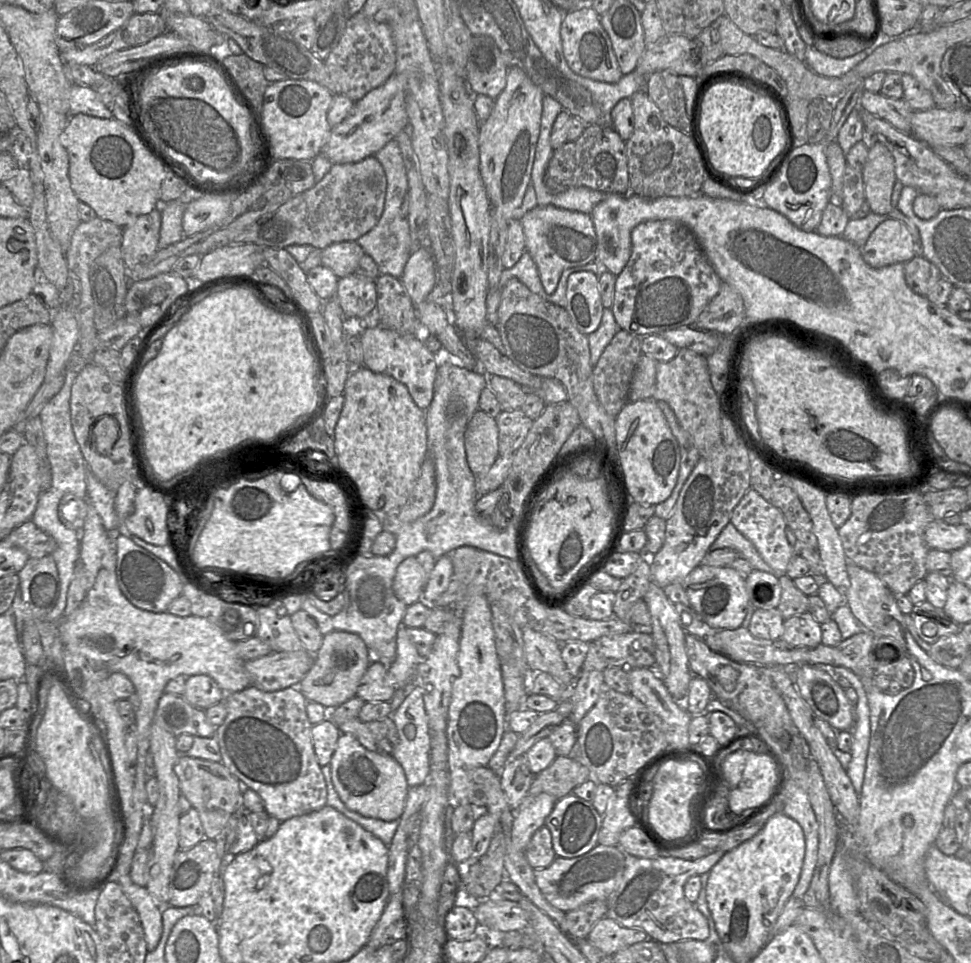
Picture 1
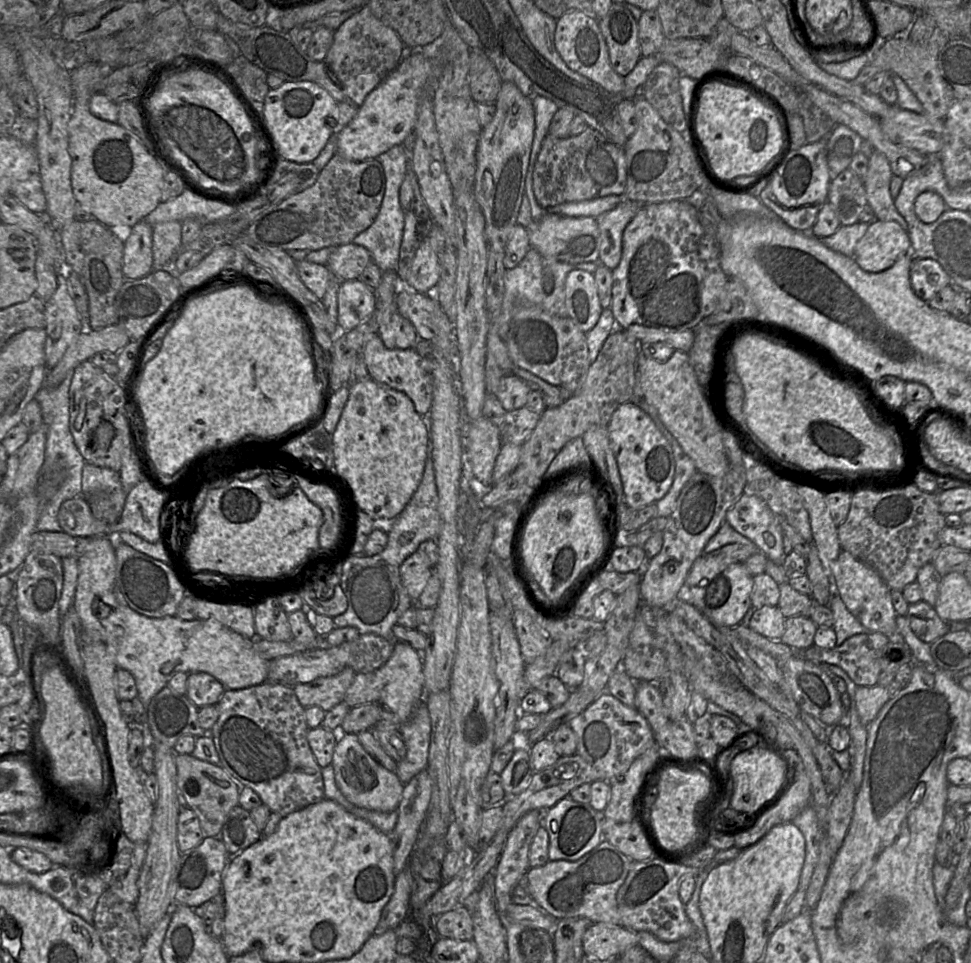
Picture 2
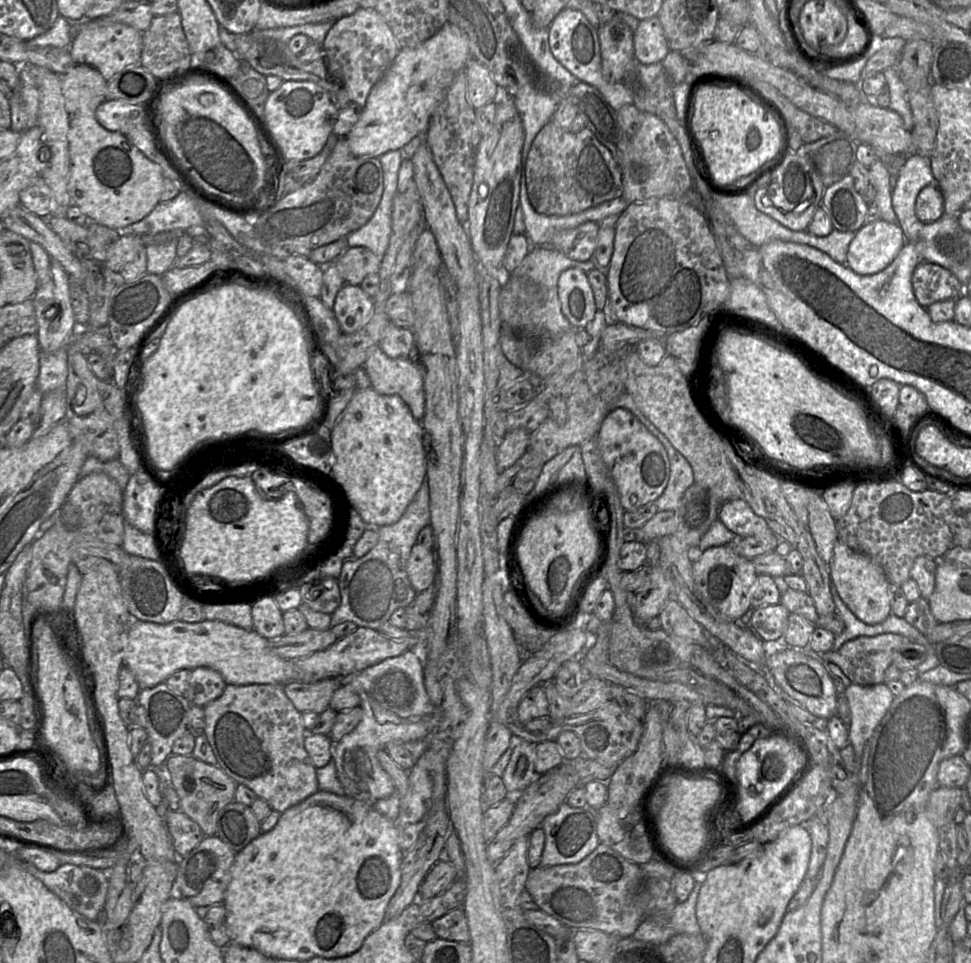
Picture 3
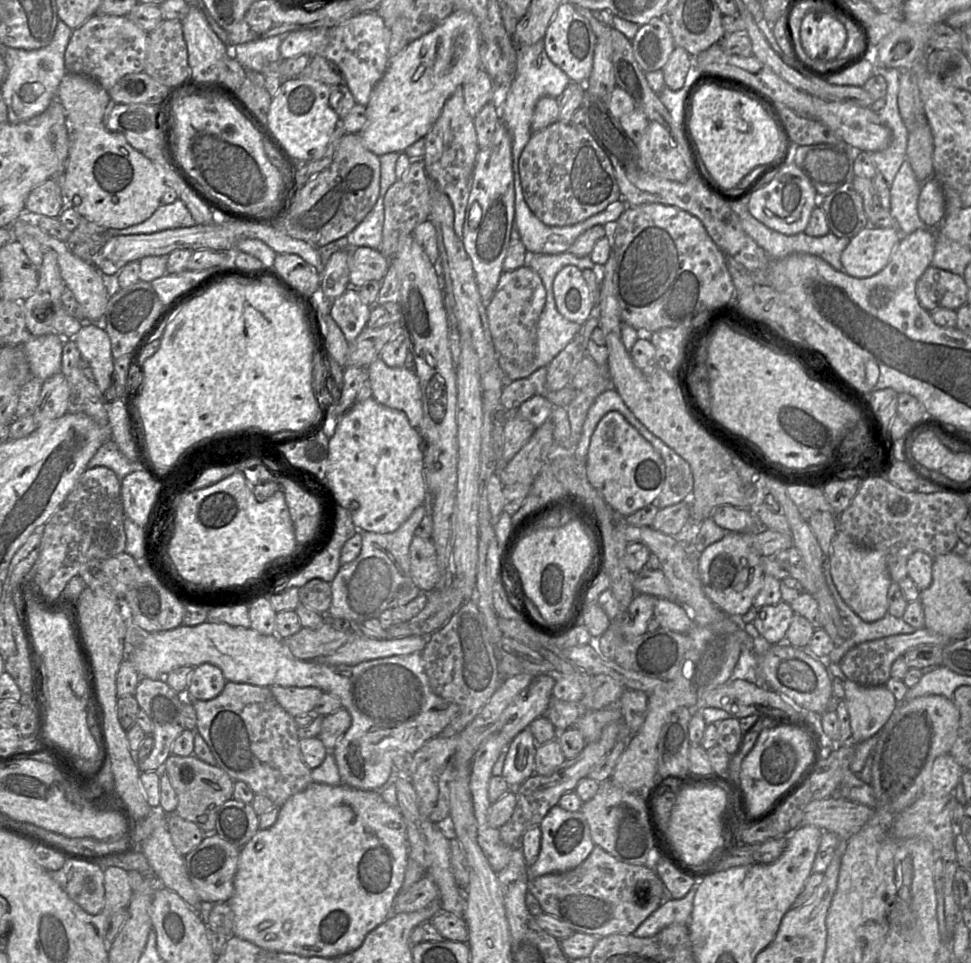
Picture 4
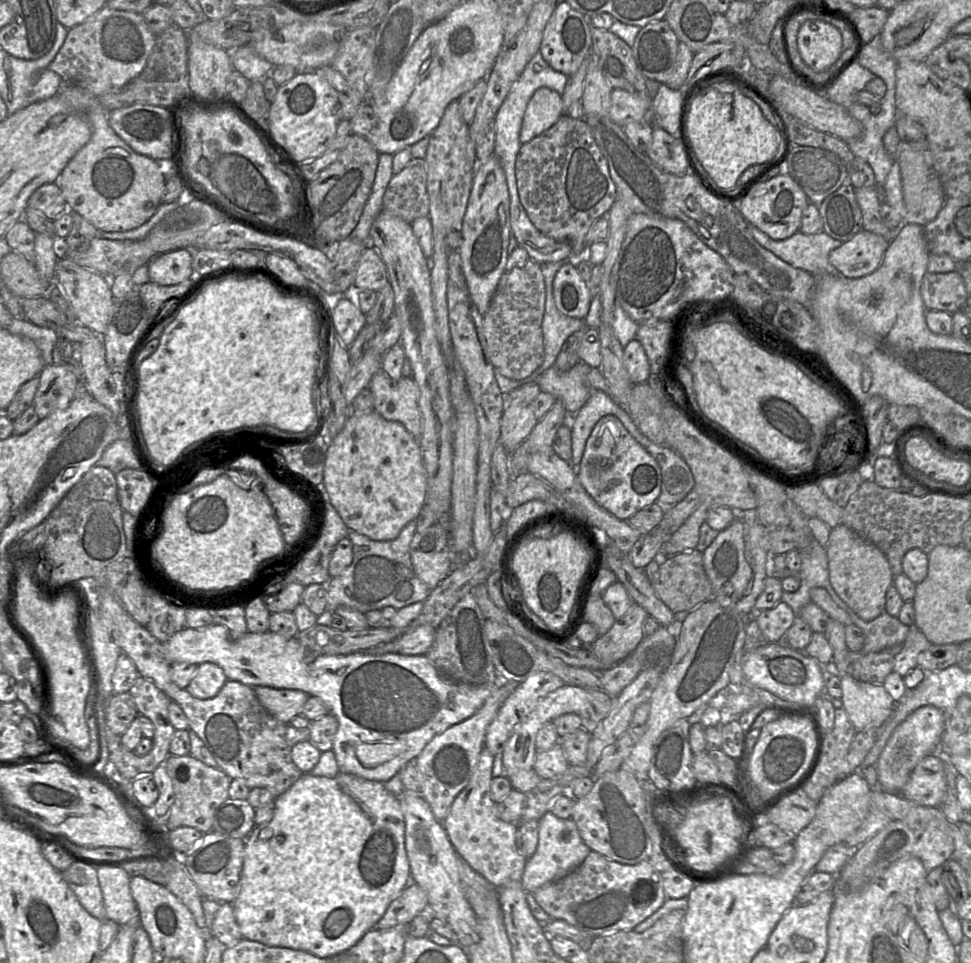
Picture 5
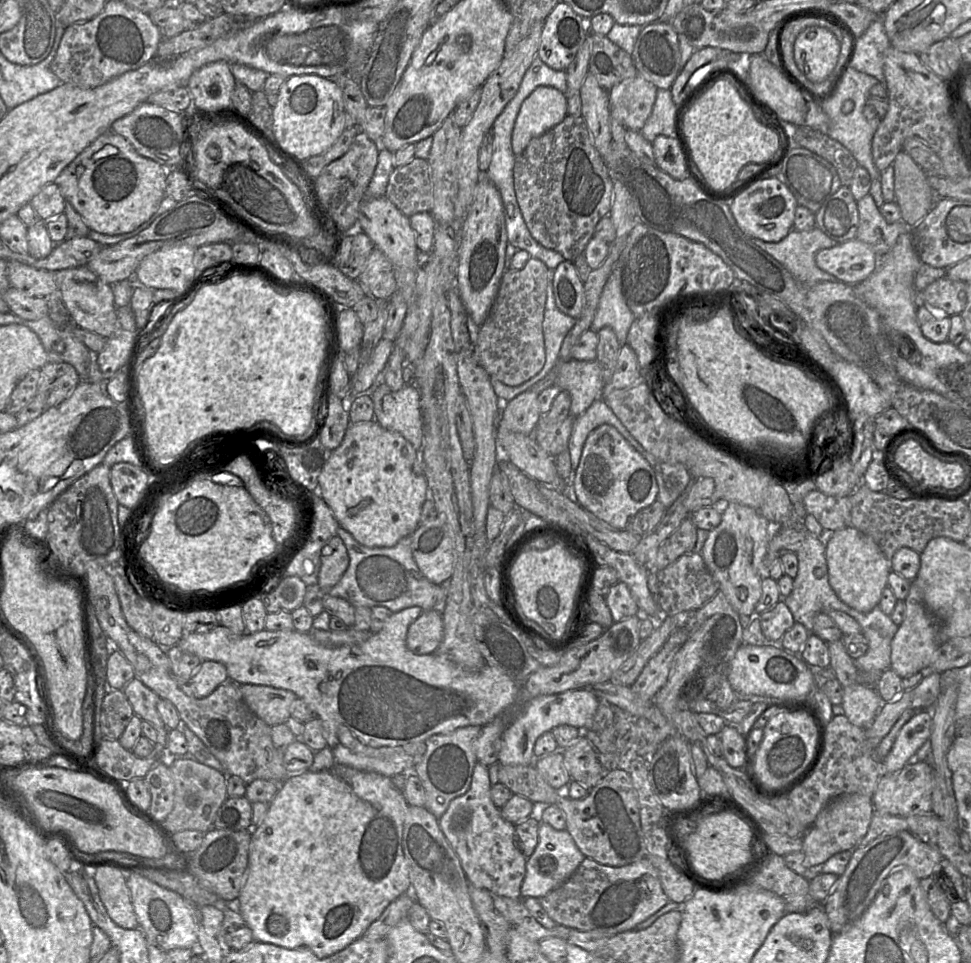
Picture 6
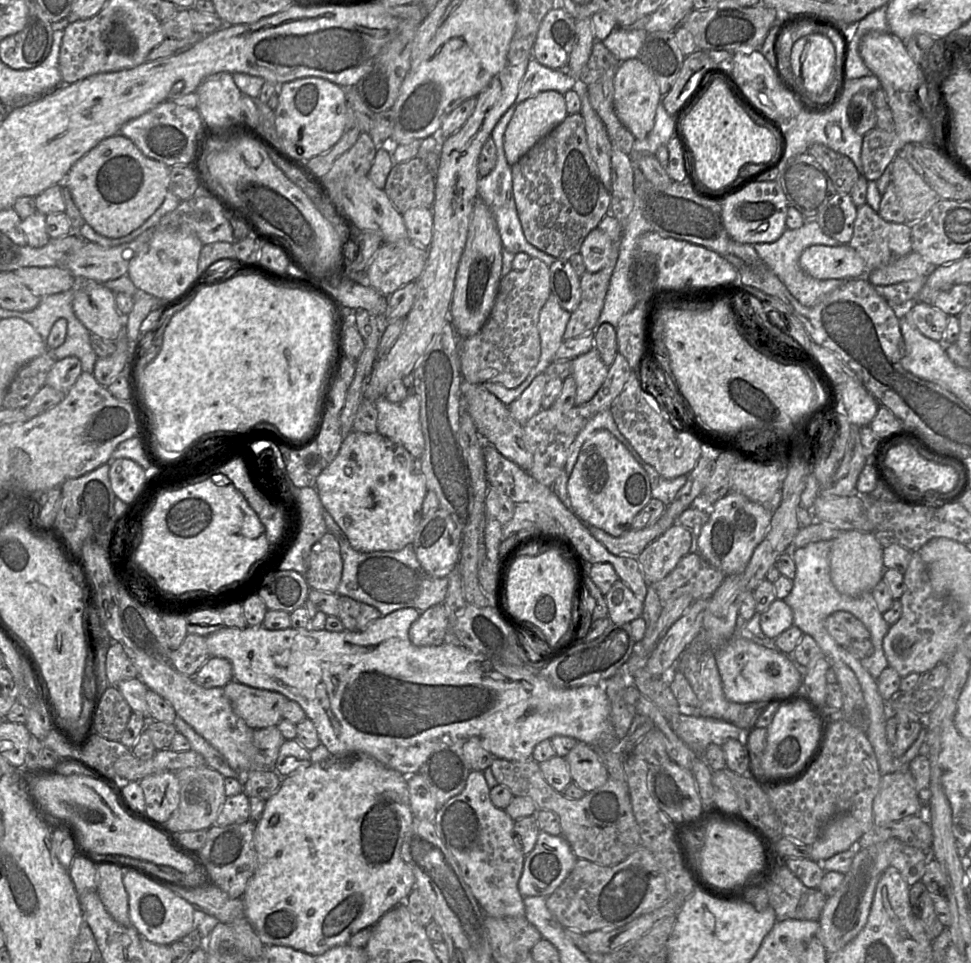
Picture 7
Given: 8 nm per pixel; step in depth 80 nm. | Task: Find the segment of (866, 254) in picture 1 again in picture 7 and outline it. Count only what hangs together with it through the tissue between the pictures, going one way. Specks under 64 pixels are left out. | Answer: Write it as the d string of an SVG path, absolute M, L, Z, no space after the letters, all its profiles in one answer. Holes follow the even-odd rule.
M848 244L809 246L801 254L799 265L807 274L820 280L867 279L864 260Z

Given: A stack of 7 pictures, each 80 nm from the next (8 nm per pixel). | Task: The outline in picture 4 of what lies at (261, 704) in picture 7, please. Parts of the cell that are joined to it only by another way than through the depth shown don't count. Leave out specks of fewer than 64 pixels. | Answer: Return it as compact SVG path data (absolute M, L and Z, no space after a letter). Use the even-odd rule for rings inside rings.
M273 686L270 690L276 701L292 717L311 713L324 693L316 687Z

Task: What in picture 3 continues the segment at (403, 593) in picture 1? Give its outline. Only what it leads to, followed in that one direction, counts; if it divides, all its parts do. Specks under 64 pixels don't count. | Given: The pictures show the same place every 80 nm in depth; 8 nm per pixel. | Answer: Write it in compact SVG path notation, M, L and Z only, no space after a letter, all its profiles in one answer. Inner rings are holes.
M415 543L407 562L407 574L413 589L419 593L435 582L433 549Z

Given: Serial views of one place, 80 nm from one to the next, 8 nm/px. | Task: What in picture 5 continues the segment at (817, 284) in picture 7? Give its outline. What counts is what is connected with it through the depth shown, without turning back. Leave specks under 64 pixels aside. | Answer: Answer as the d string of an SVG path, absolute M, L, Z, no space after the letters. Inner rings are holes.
M750 225L753 238L764 248L795 268L812 275L841 275L829 262L829 254L842 245L842 241L822 231L804 234L800 231L785 240L774 240L757 227Z

